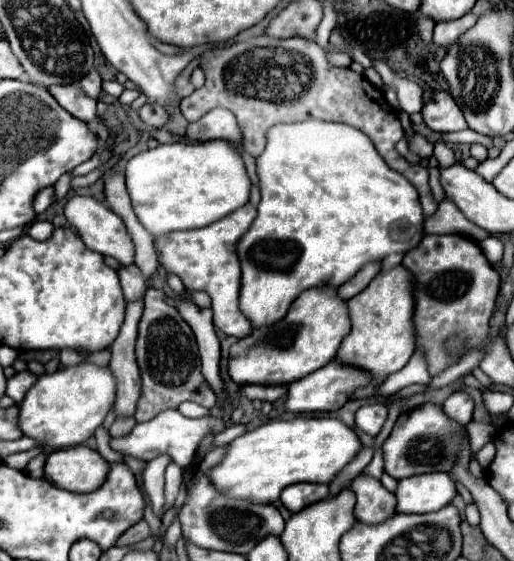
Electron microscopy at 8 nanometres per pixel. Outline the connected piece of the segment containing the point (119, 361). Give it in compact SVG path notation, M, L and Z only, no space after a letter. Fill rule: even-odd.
M143 299L127 303L125 323L121 327L119 337L111 345L113 357L109 369L117 381L117 401L115 401L117 417L133 415L141 395L141 377L135 361L135 339L141 315L143 315Z

